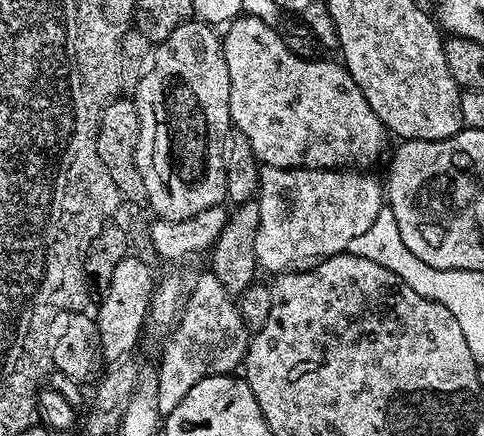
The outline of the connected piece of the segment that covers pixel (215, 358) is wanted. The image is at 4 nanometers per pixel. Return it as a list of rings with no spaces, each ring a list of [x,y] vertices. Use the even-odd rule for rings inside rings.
[[[203,270],[189,285],[185,301],[173,328],[169,329],[166,345],[162,348],[162,368],[171,376],[158,376],[162,398],[181,398],[188,394],[191,384],[209,376],[225,376],[246,359],[248,332],[238,308],[222,286],[216,274]]]

